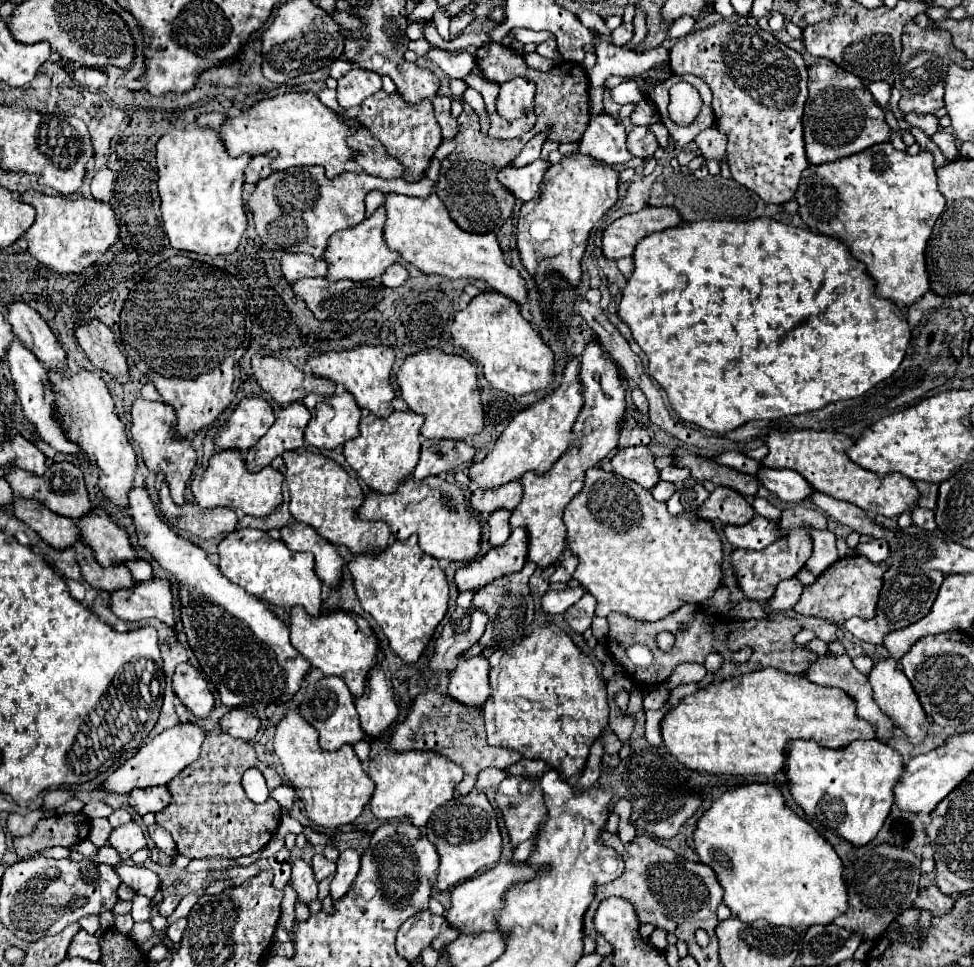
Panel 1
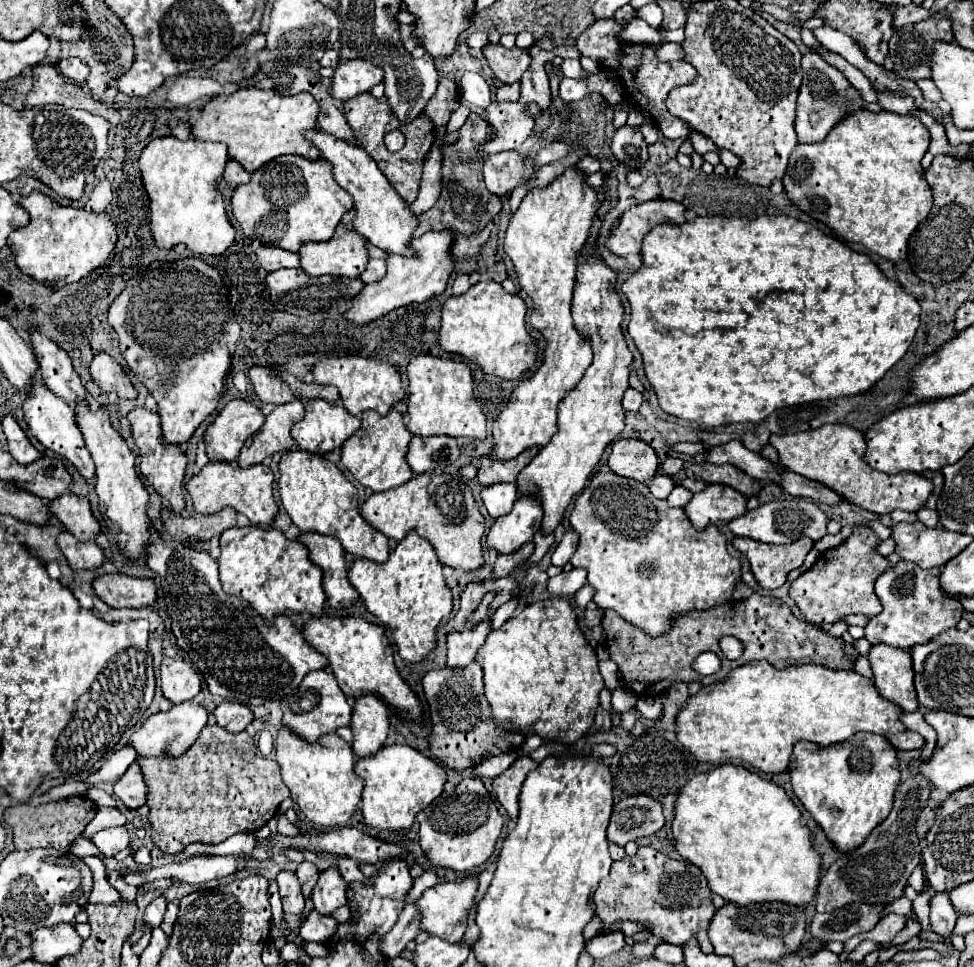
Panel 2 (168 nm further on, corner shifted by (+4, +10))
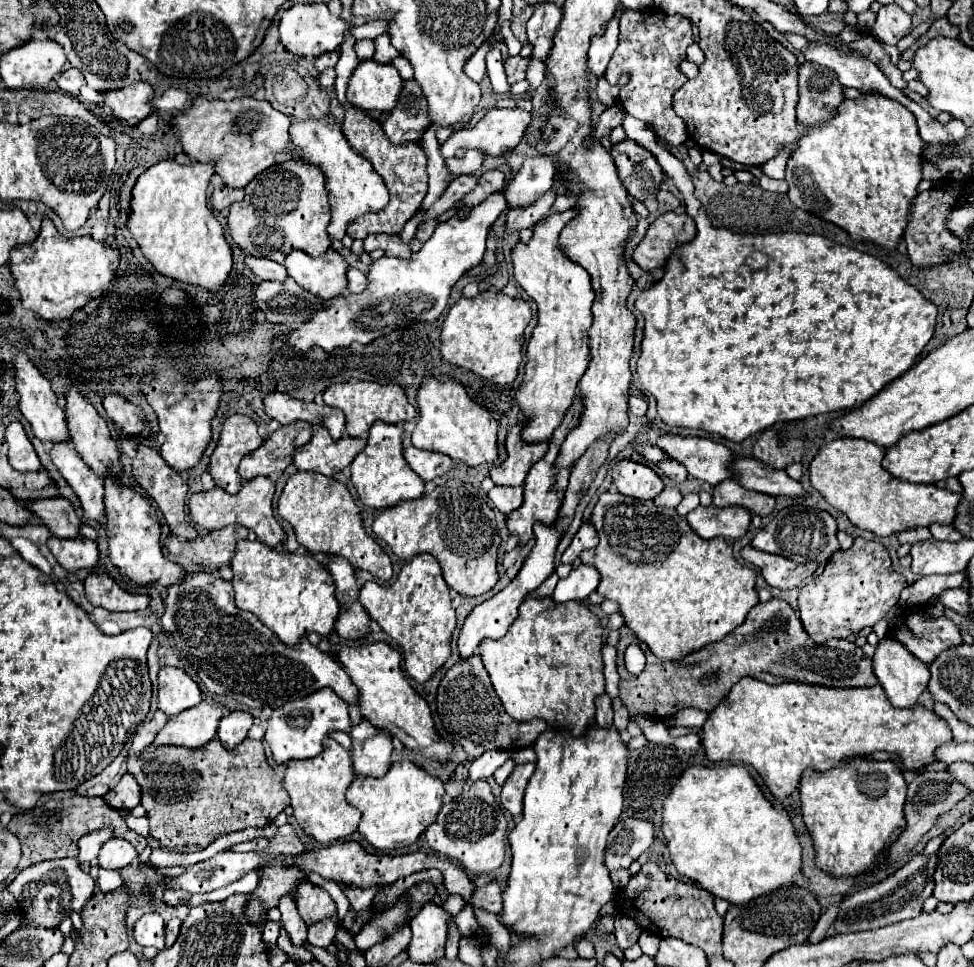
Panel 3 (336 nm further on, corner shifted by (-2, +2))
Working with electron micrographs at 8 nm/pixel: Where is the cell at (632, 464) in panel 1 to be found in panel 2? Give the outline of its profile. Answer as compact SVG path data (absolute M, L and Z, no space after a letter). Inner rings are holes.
M620 439L612 445L608 467L620 477L650 483L658 473L658 457L654 449L638 439Z

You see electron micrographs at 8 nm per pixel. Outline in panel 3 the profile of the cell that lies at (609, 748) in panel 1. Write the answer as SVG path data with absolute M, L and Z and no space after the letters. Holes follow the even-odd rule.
M606 693L596 699L596 725L602 729L612 727L612 701Z

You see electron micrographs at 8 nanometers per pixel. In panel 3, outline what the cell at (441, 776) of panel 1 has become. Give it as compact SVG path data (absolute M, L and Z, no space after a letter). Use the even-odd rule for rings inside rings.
M406 757L392 763L384 777L354 777L346 793L350 805L362 813L358 831L376 849L400 849L412 845L420 833L436 821L442 807L442 795L444 783Z

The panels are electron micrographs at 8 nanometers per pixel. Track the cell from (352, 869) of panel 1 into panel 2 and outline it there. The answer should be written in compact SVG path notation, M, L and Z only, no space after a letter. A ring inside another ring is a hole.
M330 867L326 871L320 873L318 885L312 891L312 901L314 901L314 909L328 917L332 915L338 907L346 905L346 881L340 877L336 867Z

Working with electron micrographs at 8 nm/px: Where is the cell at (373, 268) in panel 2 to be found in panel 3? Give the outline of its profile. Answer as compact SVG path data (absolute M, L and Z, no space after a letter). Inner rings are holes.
M350 267L350 269L348 269L348 289L350 289L350 293L360 293L360 291L364 291L366 287L368 287L368 277L366 277L366 273L360 271L360 269Z

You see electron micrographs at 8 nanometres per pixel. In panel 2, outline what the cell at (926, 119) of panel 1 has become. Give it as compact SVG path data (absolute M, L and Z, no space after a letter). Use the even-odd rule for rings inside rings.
M822 25L822 27L818 27L818 29L812 29L812 33L814 33L816 41L818 41L822 47L826 47L826 49L832 51L832 53L842 55L848 63L852 63L854 67L858 67L870 81L878 81L878 85L882 85L882 89L894 89L894 91L900 91L900 93L910 93L910 95L914 97L914 101L918 101L918 105L924 103L922 91L920 91L918 87L914 87L914 89L910 89L910 91L900 89L900 87L896 85L896 81L888 79L888 77L880 71L880 67L878 67L876 63L872 63L872 61L864 55L864 51L862 51L848 35L836 31L836 29L828 27L828 25Z

